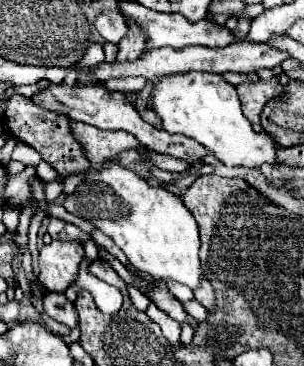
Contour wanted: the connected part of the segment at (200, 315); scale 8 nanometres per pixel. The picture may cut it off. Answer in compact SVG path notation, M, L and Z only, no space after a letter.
M195 299L191 303L183 303L183 305L185 305L185 311L189 315L193 315L197 321L205 321L207 319L207 309L203 309Z

